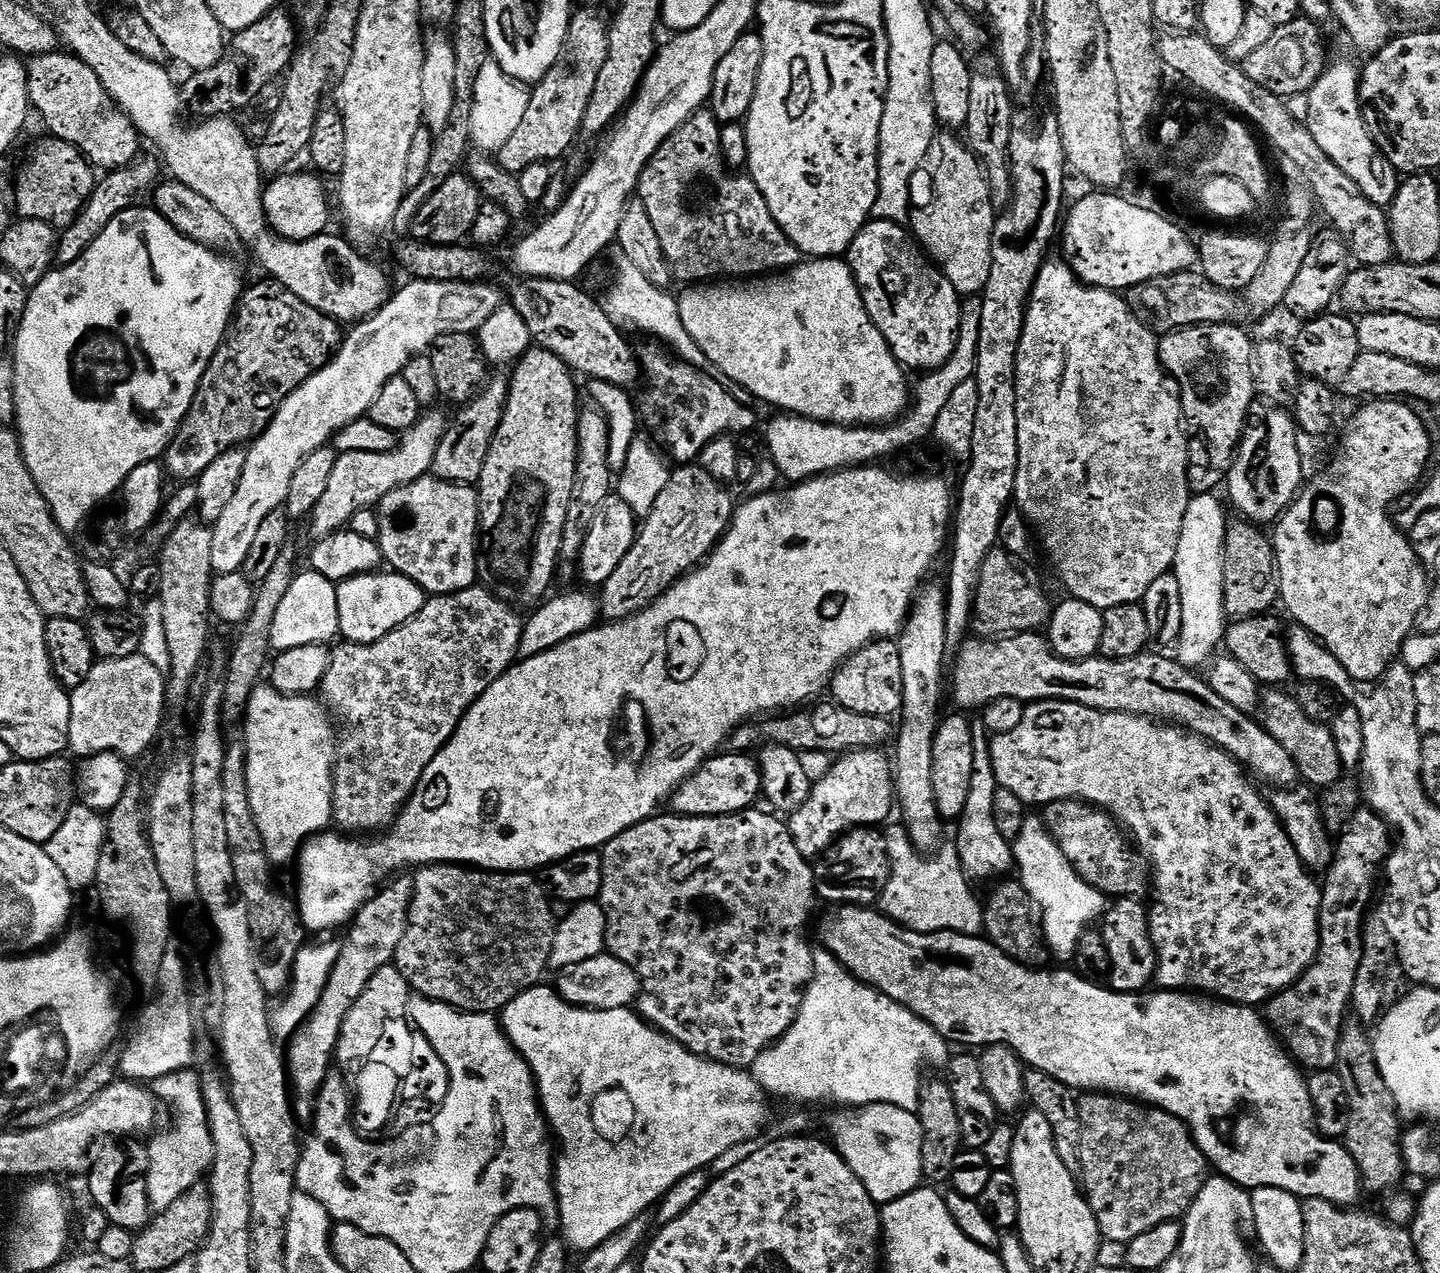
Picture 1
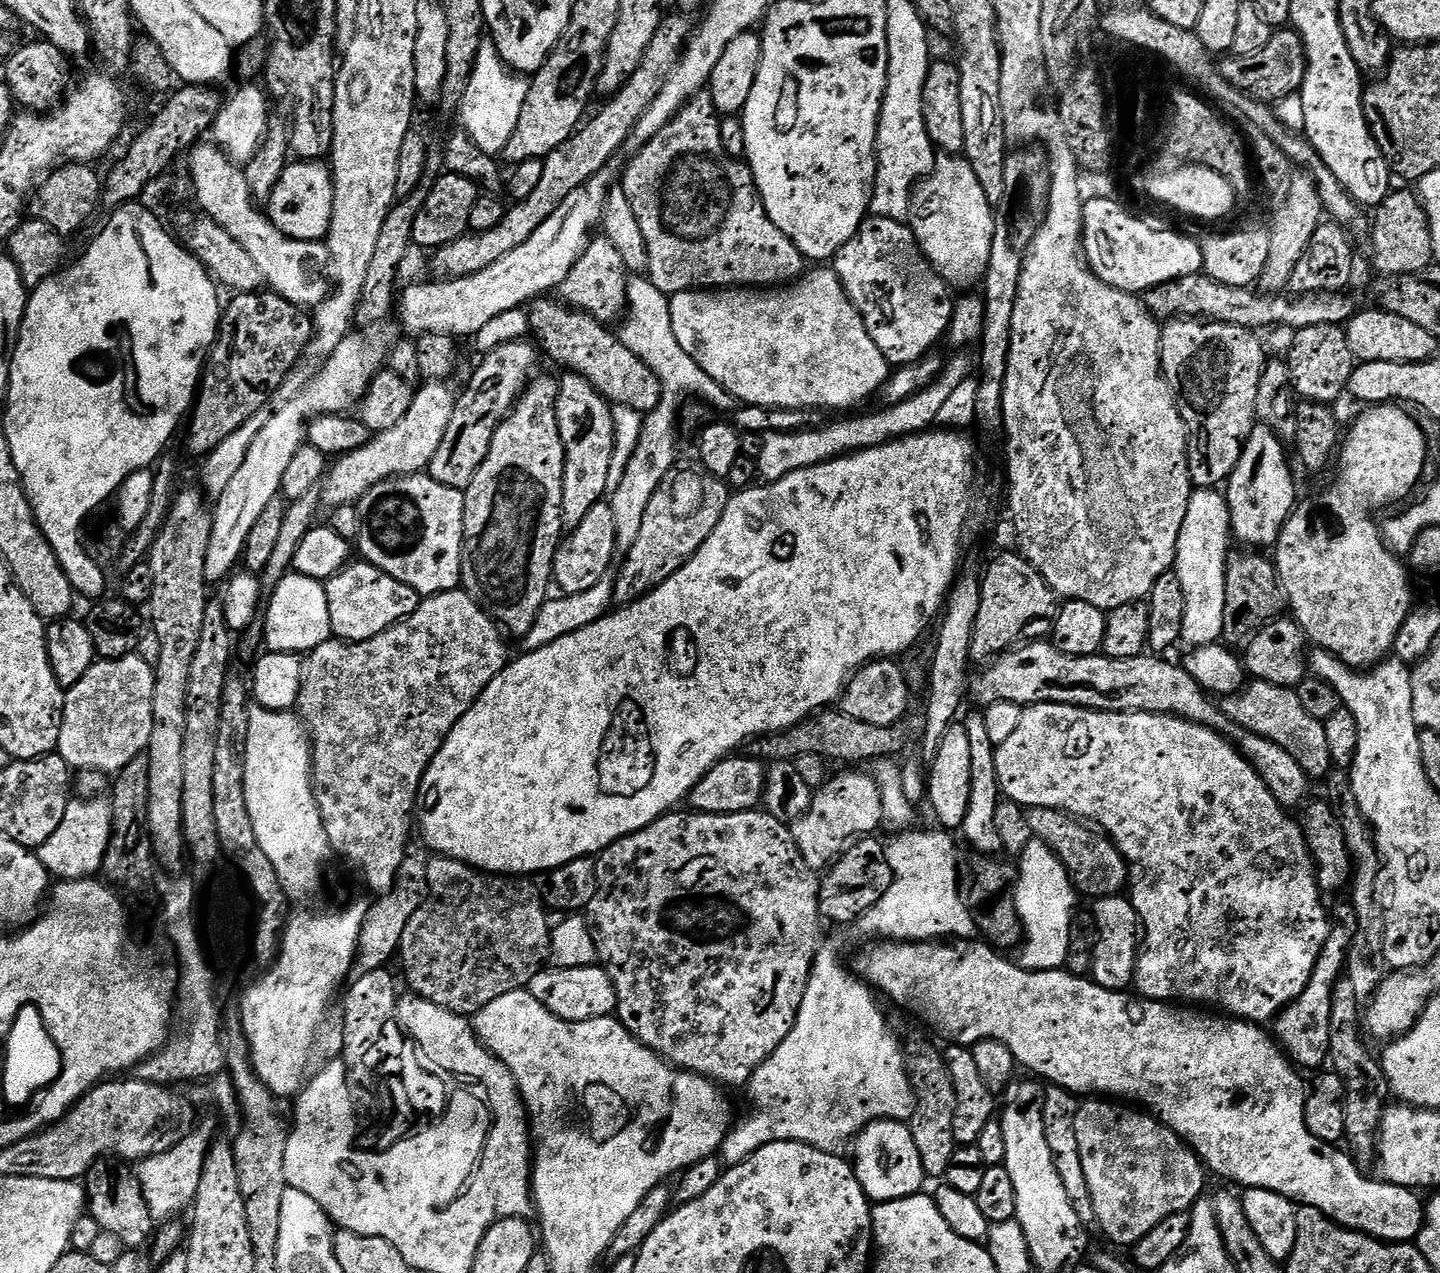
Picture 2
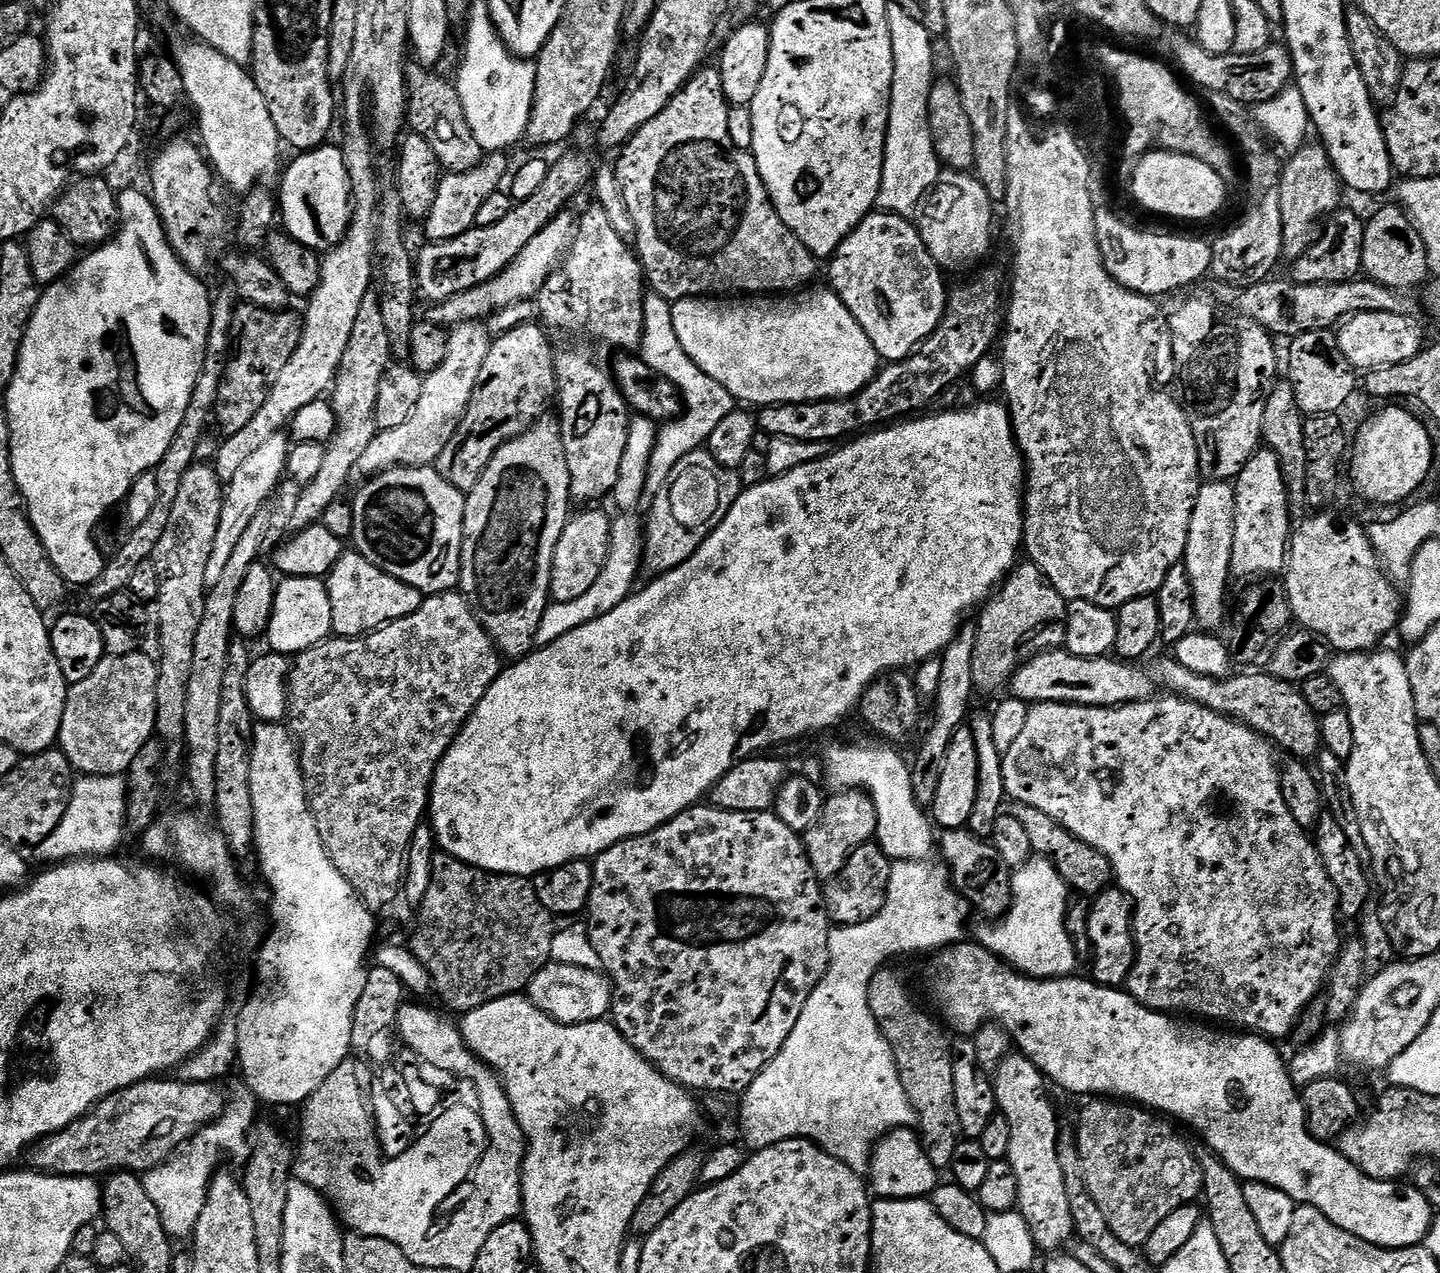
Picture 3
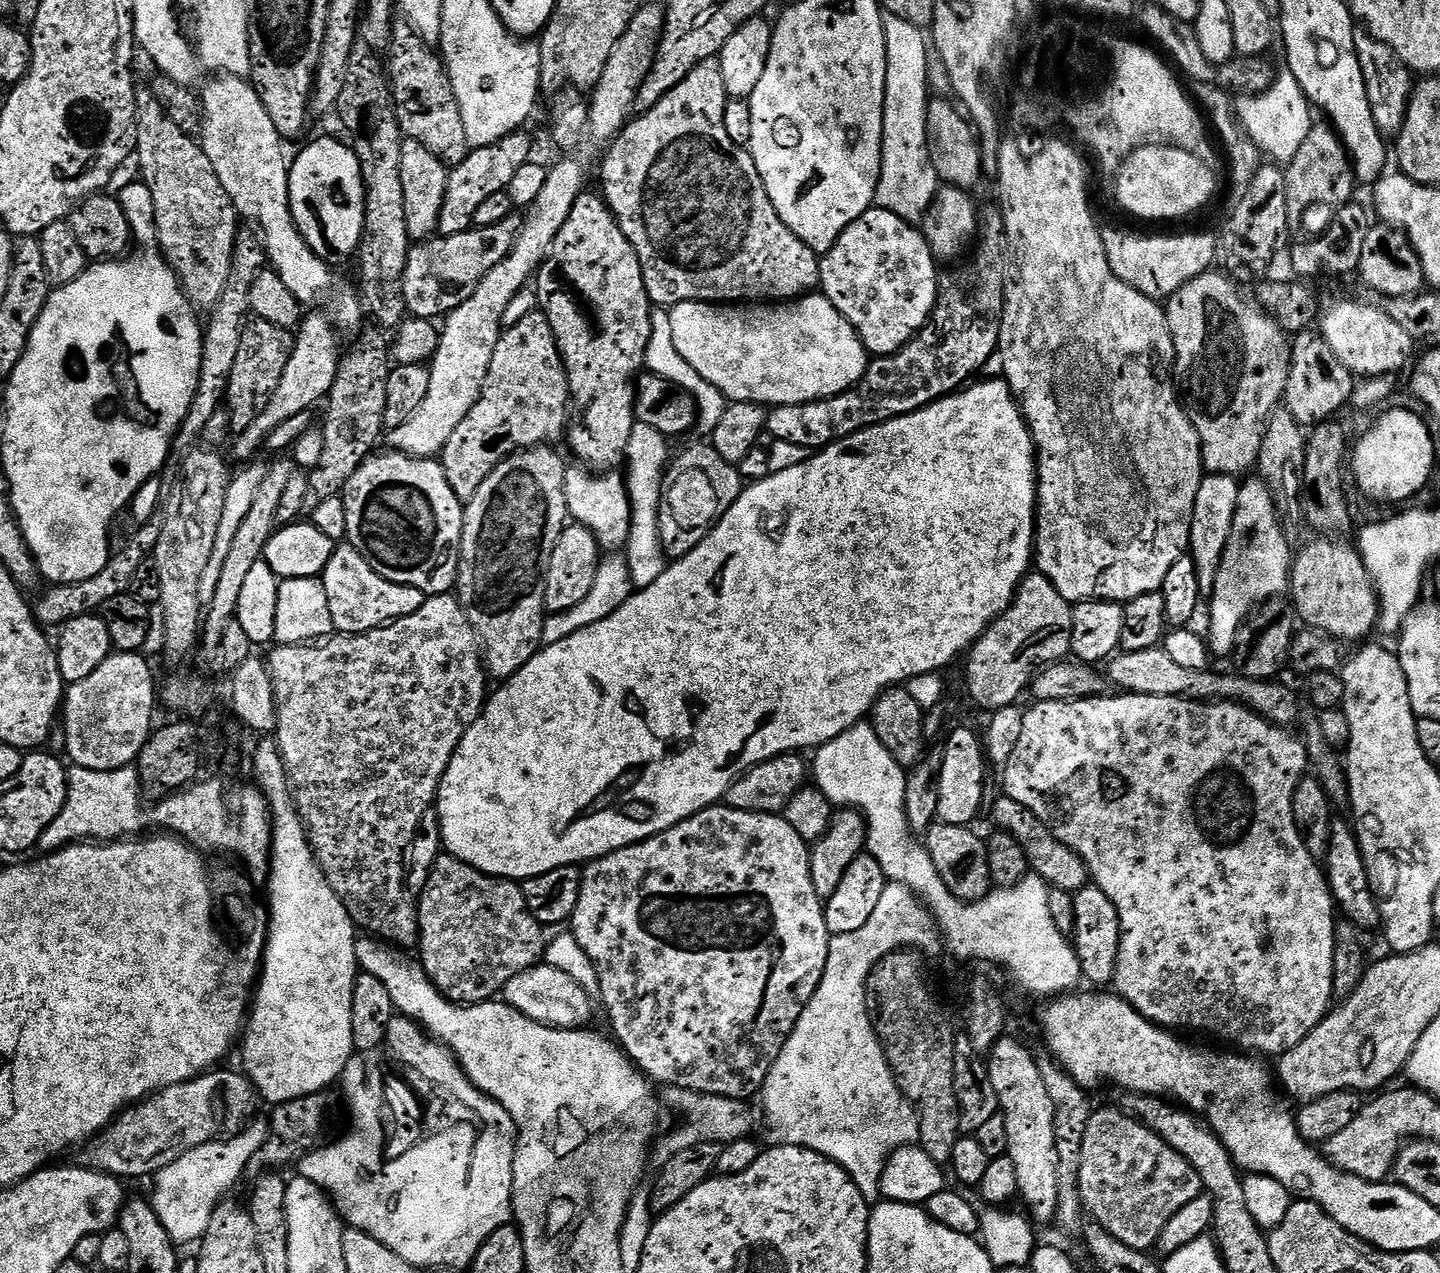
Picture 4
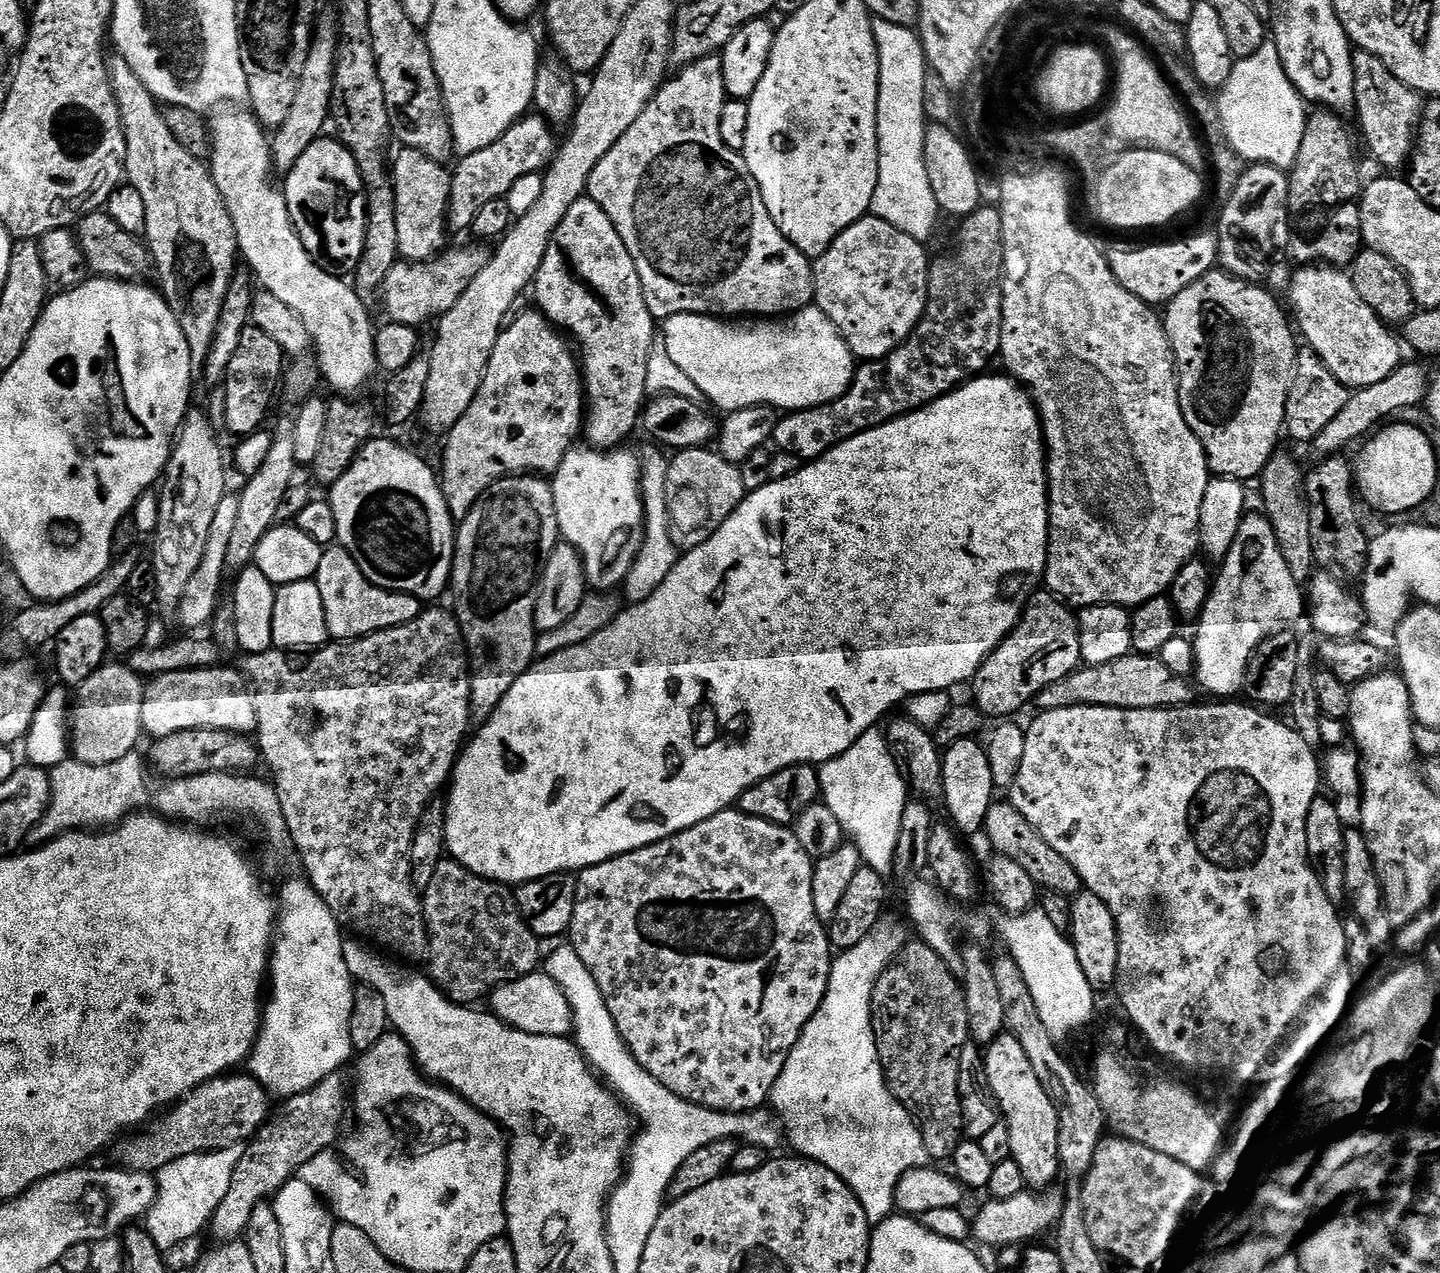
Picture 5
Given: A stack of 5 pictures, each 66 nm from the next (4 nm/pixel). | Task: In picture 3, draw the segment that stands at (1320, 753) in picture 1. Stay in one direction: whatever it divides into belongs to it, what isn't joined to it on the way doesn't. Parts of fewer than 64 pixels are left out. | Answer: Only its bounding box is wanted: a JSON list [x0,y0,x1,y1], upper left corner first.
[1150,658,1320,762]

